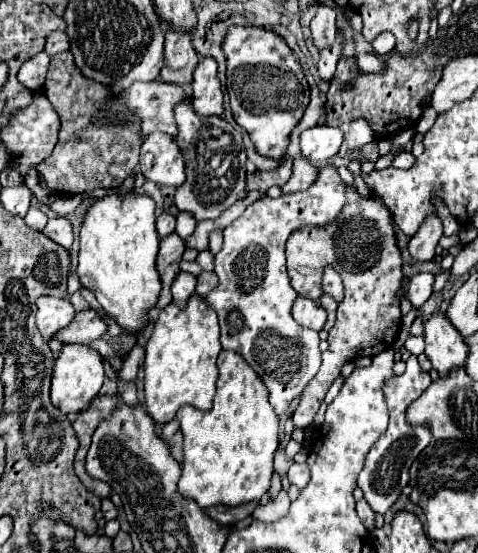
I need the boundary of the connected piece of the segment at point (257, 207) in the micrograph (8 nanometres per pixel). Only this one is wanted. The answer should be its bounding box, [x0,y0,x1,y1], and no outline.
[205,164,345,416]

